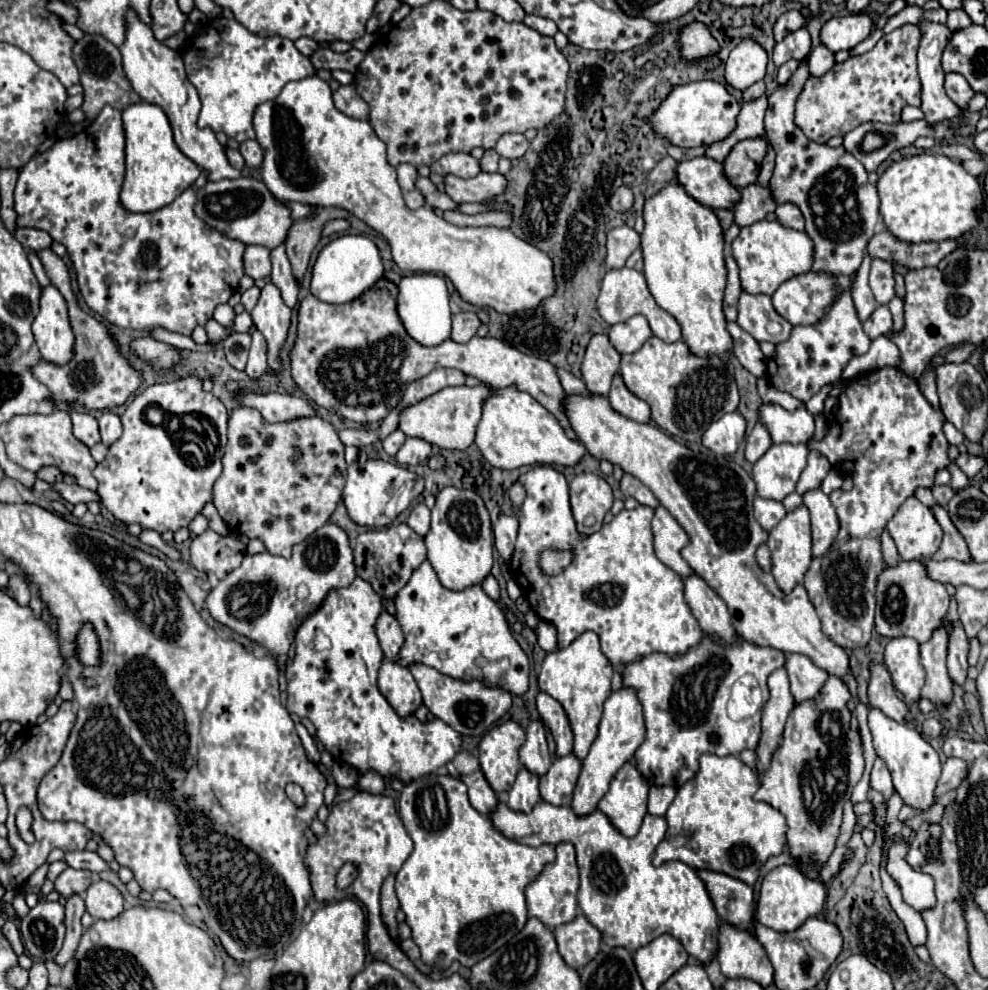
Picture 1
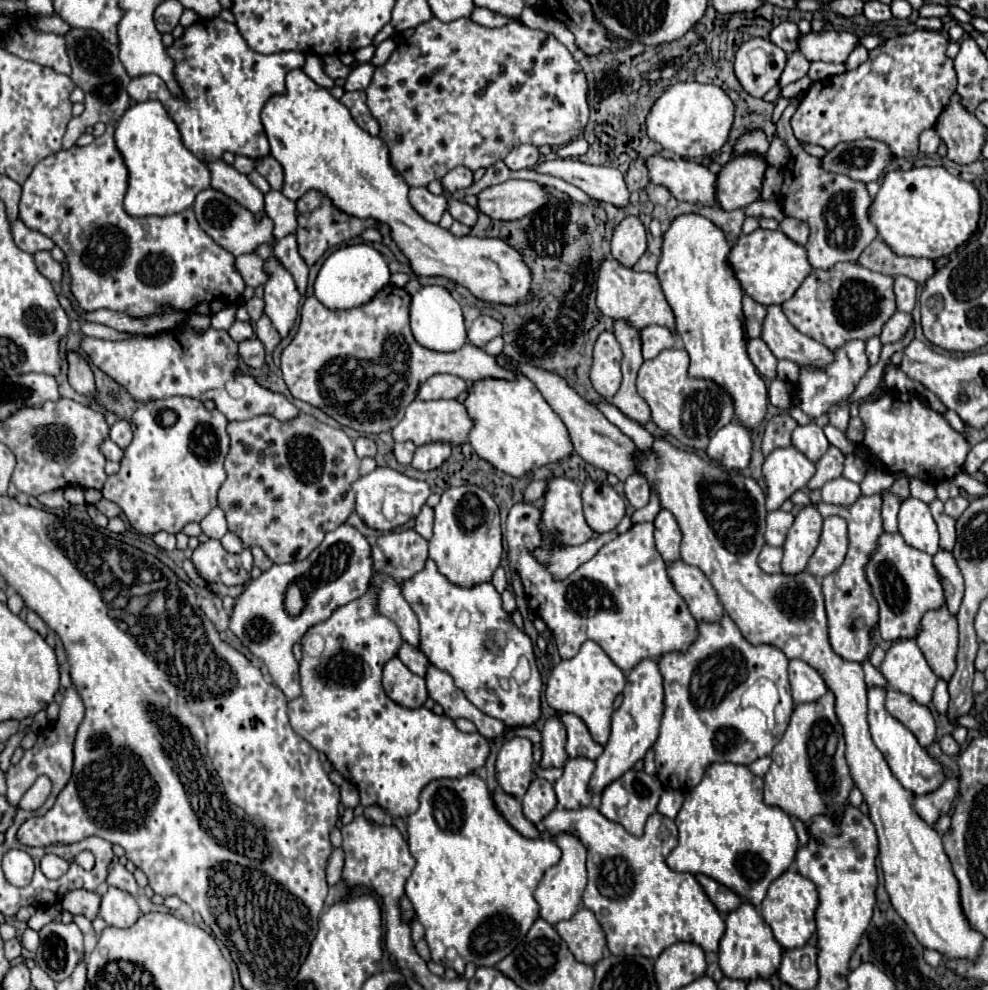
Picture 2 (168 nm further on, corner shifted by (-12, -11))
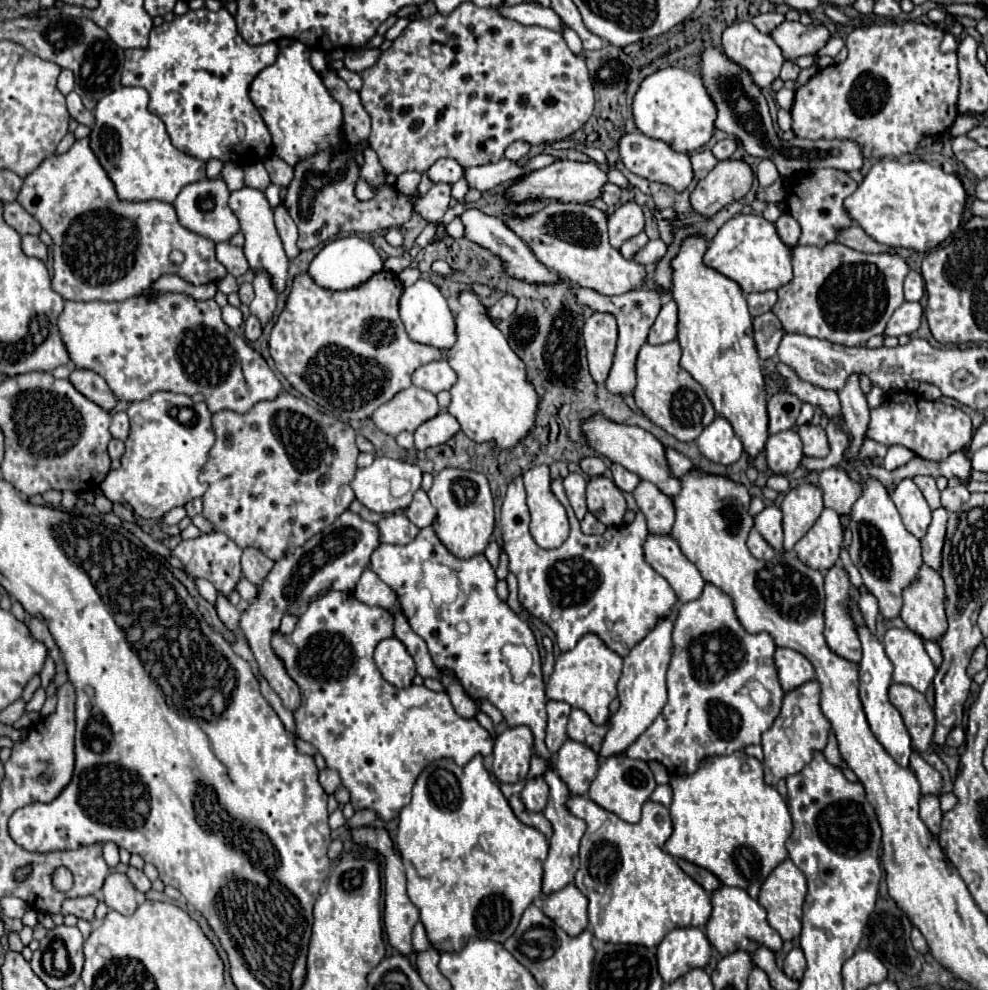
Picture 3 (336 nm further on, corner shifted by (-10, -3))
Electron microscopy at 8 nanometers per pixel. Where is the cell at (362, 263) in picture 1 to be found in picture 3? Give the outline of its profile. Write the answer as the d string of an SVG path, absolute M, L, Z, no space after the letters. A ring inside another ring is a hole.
M348 236L348 238L340 238L340 240L332 240L328 242L312 260L308 274L310 278L326 290L352 290L360 284L364 284L366 280L370 280L374 274L378 274L384 268L384 262L380 258L380 254L376 252L376 248L358 238L358 236Z

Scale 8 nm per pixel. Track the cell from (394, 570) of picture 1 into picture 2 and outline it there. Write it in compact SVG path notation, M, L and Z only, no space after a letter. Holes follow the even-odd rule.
M414 530L380 534L372 546L374 570L390 574L396 584L412 578L428 560L428 542Z

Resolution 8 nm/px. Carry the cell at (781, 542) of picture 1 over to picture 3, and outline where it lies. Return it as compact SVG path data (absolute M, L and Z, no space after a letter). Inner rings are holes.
M804 482L796 488L792 488L782 504L780 510L784 514L782 526L784 526L784 550L794 550L796 542L814 526L820 512L824 510L822 504L822 492L816 484Z

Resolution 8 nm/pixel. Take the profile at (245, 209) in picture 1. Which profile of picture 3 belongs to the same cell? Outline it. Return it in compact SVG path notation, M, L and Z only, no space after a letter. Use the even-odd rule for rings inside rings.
M222 176L204 178L194 184L188 184L186 188L182 188L178 198L174 200L174 208L176 208L180 224L214 242L228 242L234 234L240 232L240 222L228 206L228 196L230 196L230 192L228 192L228 186L222 180Z

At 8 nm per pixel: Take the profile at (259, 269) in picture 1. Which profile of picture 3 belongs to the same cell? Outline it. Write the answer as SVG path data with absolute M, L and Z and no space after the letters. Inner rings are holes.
M220 242L220 244L216 244L216 256L226 266L226 270L236 278L244 276L250 270L244 250L238 246L232 246L228 242Z

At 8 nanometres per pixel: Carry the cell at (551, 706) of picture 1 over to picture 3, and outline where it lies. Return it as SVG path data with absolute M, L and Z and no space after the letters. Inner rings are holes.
M574 708L570 712L570 720L568 720L568 736L576 742L582 742L582 744L588 744L594 752L598 752L602 740L604 740L604 734L606 734L608 726L596 726L592 724L592 720L588 718L586 712Z

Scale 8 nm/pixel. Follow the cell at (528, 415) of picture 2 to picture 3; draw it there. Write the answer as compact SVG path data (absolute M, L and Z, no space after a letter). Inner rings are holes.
M462 292L460 304L462 310L456 314L458 340L448 350L448 364L458 374L458 382L450 390L452 402L448 412L458 420L462 432L470 440L478 444L494 442L504 450L514 448L534 430L540 396L526 376L524 362L484 314L478 296L474 292Z

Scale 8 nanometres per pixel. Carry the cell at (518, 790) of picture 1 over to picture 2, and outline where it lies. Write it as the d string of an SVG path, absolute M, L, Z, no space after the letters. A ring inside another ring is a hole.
M534 778L528 792L524 794L522 806L524 806L524 816L530 822L538 824L544 816L548 816L556 808L556 794L552 784L542 778Z

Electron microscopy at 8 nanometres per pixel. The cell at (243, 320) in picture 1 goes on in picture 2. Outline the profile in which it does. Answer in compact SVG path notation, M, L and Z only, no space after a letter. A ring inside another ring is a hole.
M236 320L236 322L230 326L228 334L232 336L232 340L236 340L236 342L244 342L244 340L252 338L254 328L250 326L250 322L240 322L240 320Z

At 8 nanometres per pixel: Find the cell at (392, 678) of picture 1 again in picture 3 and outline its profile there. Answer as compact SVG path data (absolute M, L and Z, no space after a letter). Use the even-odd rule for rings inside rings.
M398 638L382 640L376 646L374 662L376 662L382 678L386 682L390 682L392 686L396 686L396 688L412 686L412 680L416 676L416 664Z

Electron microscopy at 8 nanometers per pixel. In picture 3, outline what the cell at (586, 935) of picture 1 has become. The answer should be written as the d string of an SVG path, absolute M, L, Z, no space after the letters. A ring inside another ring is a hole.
M574 884L544 898L542 910L554 920L568 936L578 936L588 926L588 900Z

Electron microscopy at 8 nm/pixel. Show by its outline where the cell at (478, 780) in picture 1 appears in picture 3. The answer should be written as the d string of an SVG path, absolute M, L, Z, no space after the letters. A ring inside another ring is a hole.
M510 796L510 798L508 798L508 802L510 802L510 808L514 810L516 818L518 818L522 824L528 824L528 826L532 826L532 828L540 830L546 838L550 838L550 836L552 836L550 822L544 818L544 814L542 814L542 812L538 812L538 814L528 812L528 810L526 810L526 806L522 804L522 800L520 800L518 796Z

